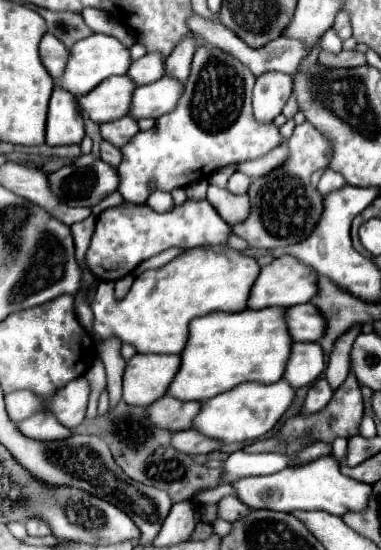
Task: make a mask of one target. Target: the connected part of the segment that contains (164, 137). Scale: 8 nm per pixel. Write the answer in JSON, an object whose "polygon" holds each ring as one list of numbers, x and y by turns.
{"polygon":[[198,48,192,60,192,70,176,108,156,120,156,126,138,132,124,148,124,160,118,168,118,192,132,204,144,204,150,196,148,182,154,180,158,190,170,192,194,180,208,178,210,172,228,166,256,160,284,144,276,124,258,124,252,116,252,72,230,54,218,48]]}

